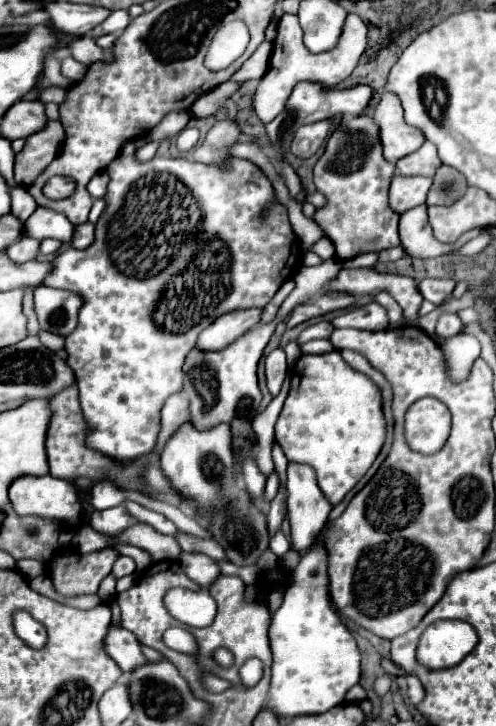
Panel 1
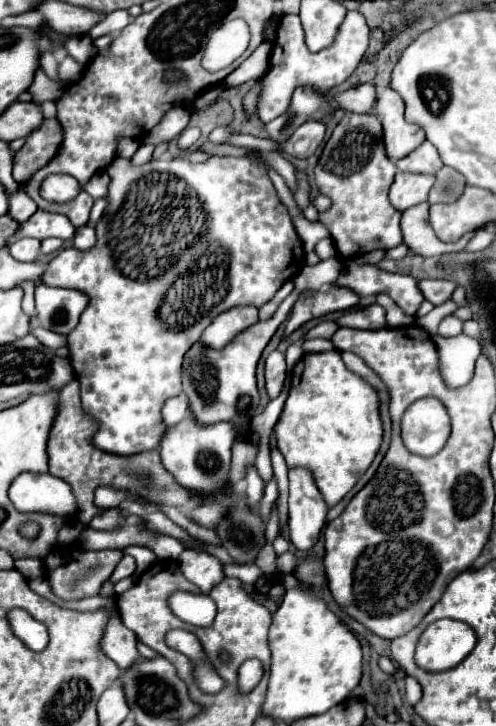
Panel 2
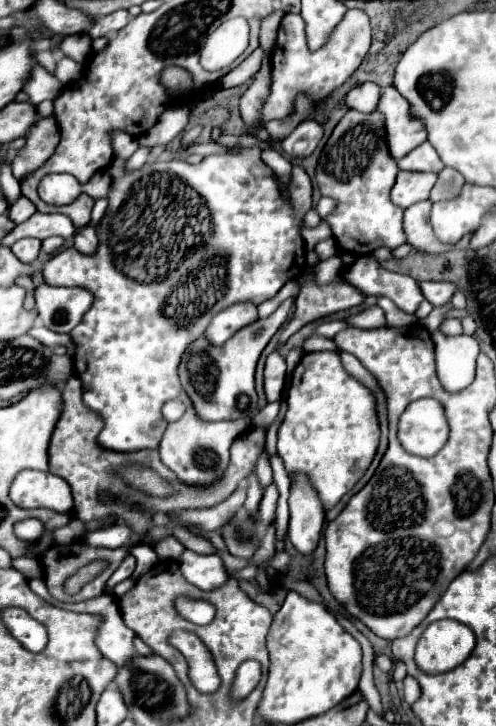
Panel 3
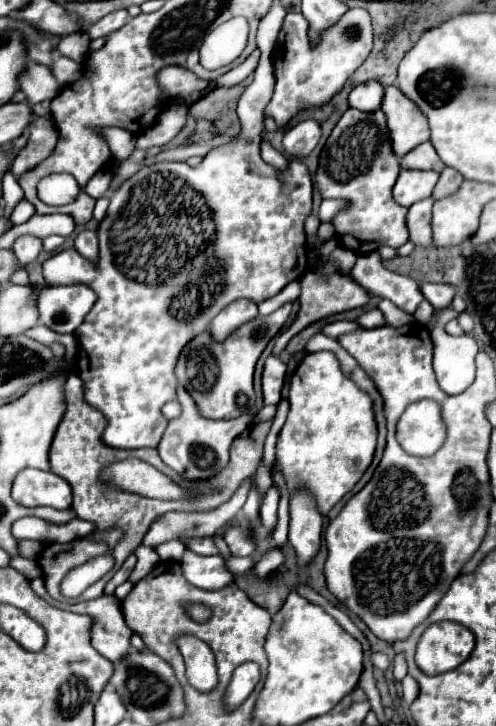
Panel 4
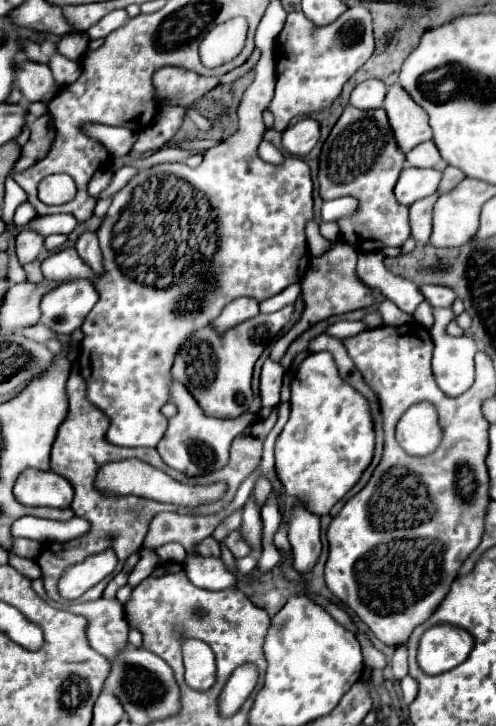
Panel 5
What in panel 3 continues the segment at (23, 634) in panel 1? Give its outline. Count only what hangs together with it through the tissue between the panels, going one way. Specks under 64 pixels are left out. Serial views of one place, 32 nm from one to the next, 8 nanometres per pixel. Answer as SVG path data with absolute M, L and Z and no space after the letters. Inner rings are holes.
M6 608L2 612L2 620L4 620L6 628L10 630L10 634L16 640L20 640L24 648L28 648L32 652L42 652L46 648L46 642L48 642L46 628L40 622L36 622L34 618L30 618L30 614L26 614L26 610Z

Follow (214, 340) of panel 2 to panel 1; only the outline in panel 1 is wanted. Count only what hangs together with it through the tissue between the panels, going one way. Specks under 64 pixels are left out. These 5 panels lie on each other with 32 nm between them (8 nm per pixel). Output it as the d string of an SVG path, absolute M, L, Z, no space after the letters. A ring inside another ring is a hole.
M248 308L248 310L234 310L230 314L222 314L216 318L202 334L198 336L196 348L202 352L216 352L252 330L260 322L262 308Z

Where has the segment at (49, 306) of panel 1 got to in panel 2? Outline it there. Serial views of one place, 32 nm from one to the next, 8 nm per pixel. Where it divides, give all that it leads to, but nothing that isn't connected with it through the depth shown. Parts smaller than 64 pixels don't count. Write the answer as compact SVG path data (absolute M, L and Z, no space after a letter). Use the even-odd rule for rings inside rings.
M46 284L36 286L36 310L40 326L64 336L76 328L86 302L88 296L78 290L50 288Z

